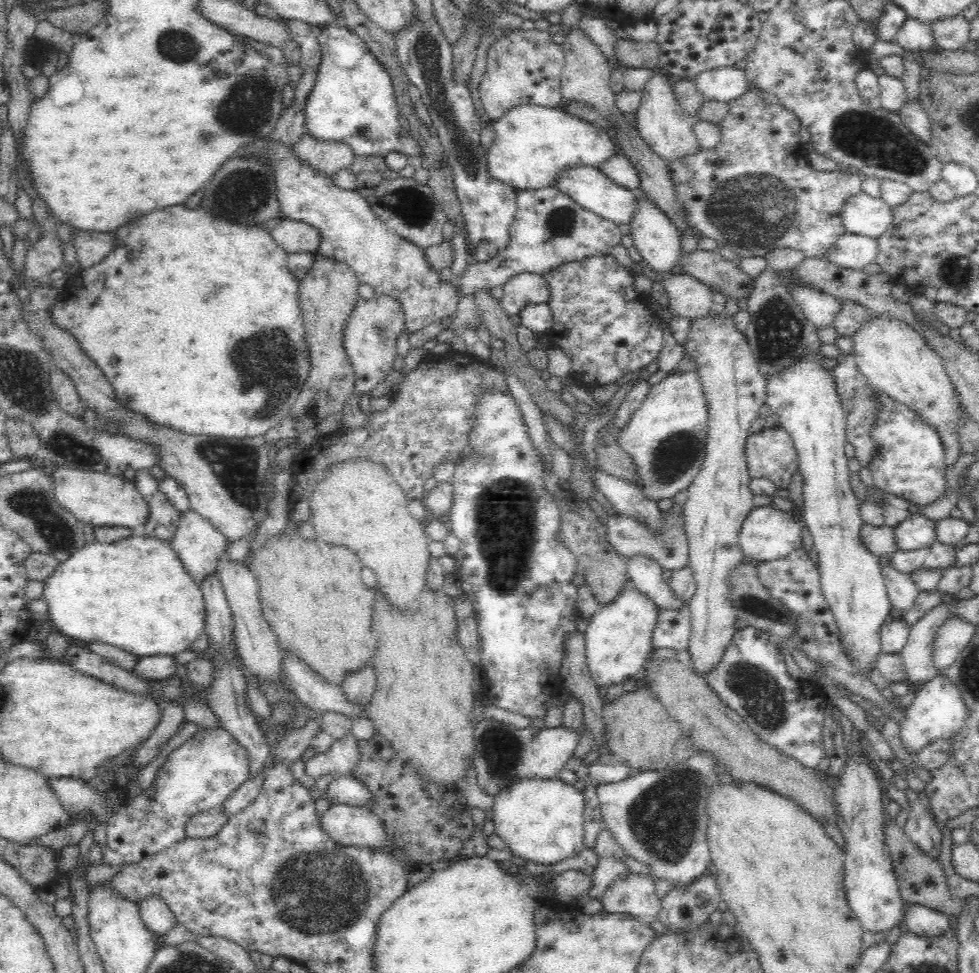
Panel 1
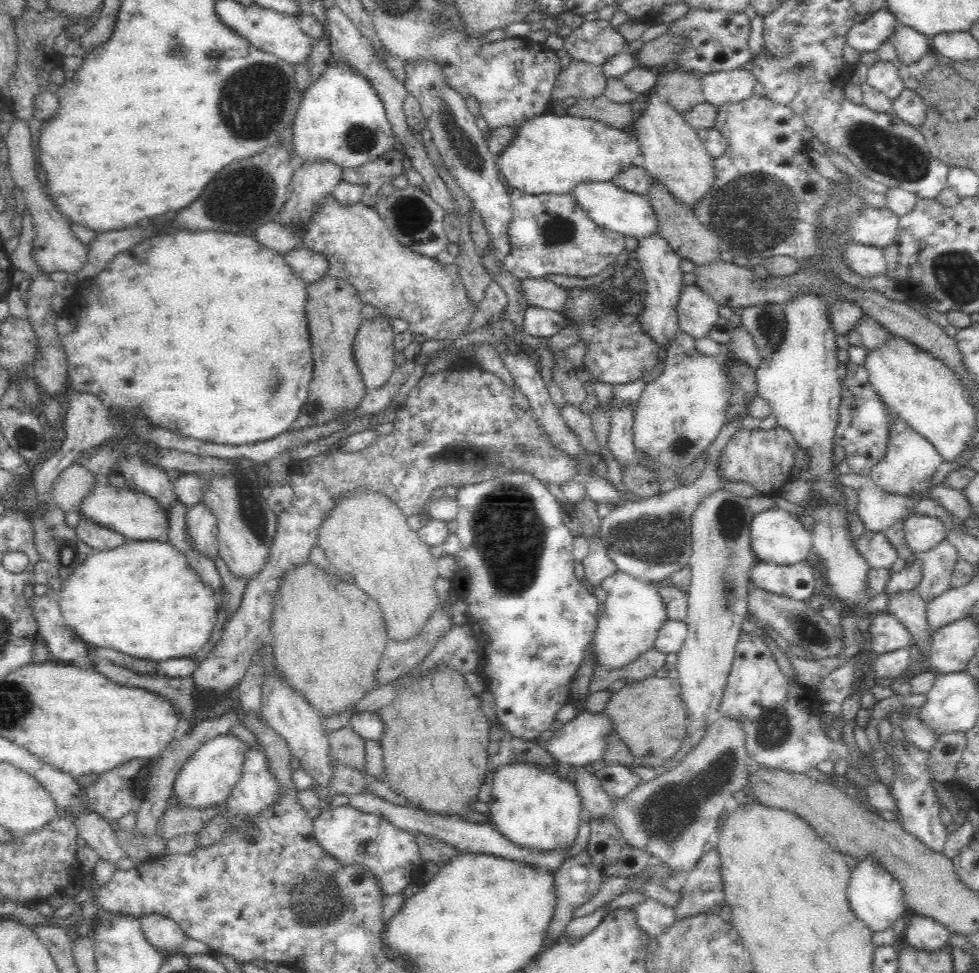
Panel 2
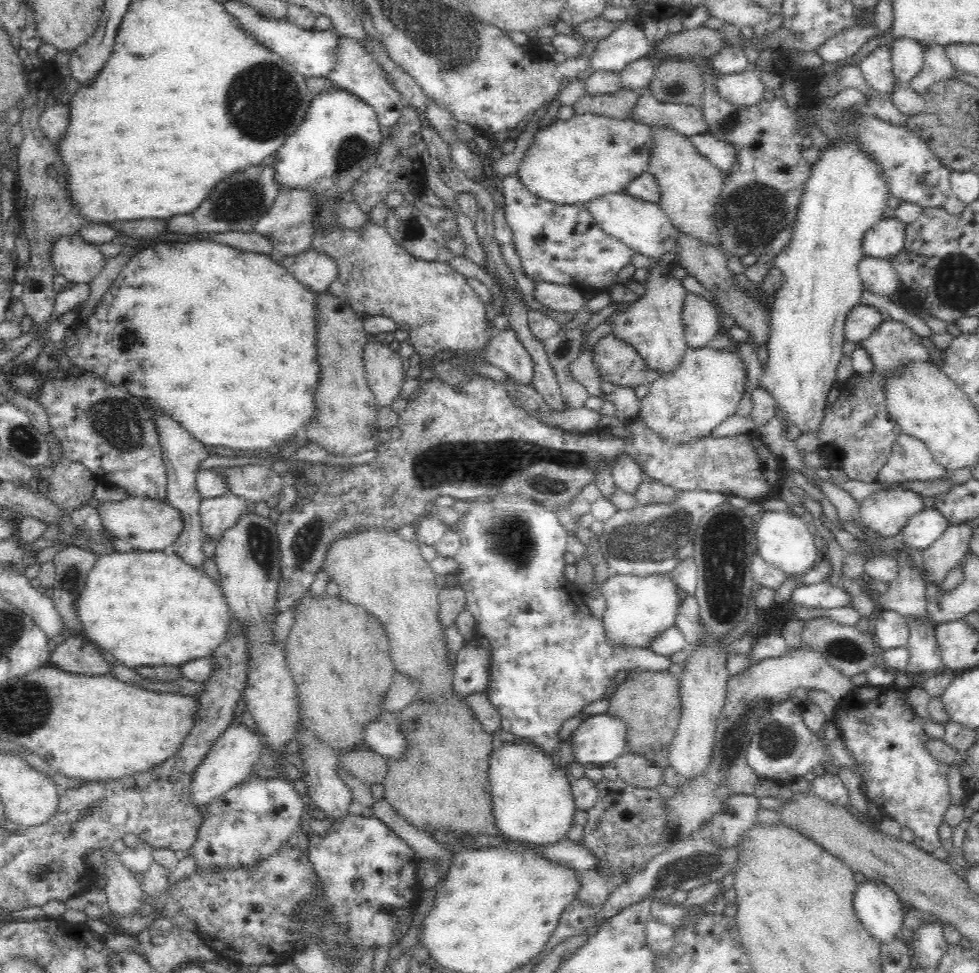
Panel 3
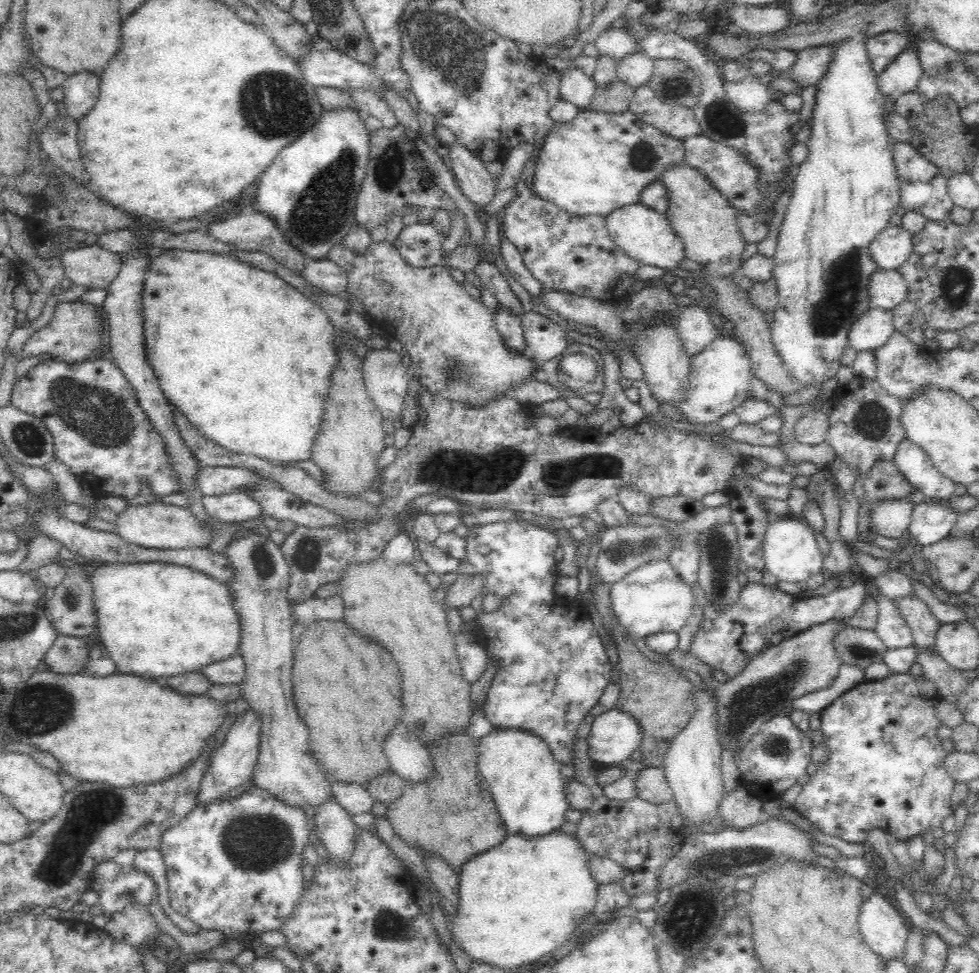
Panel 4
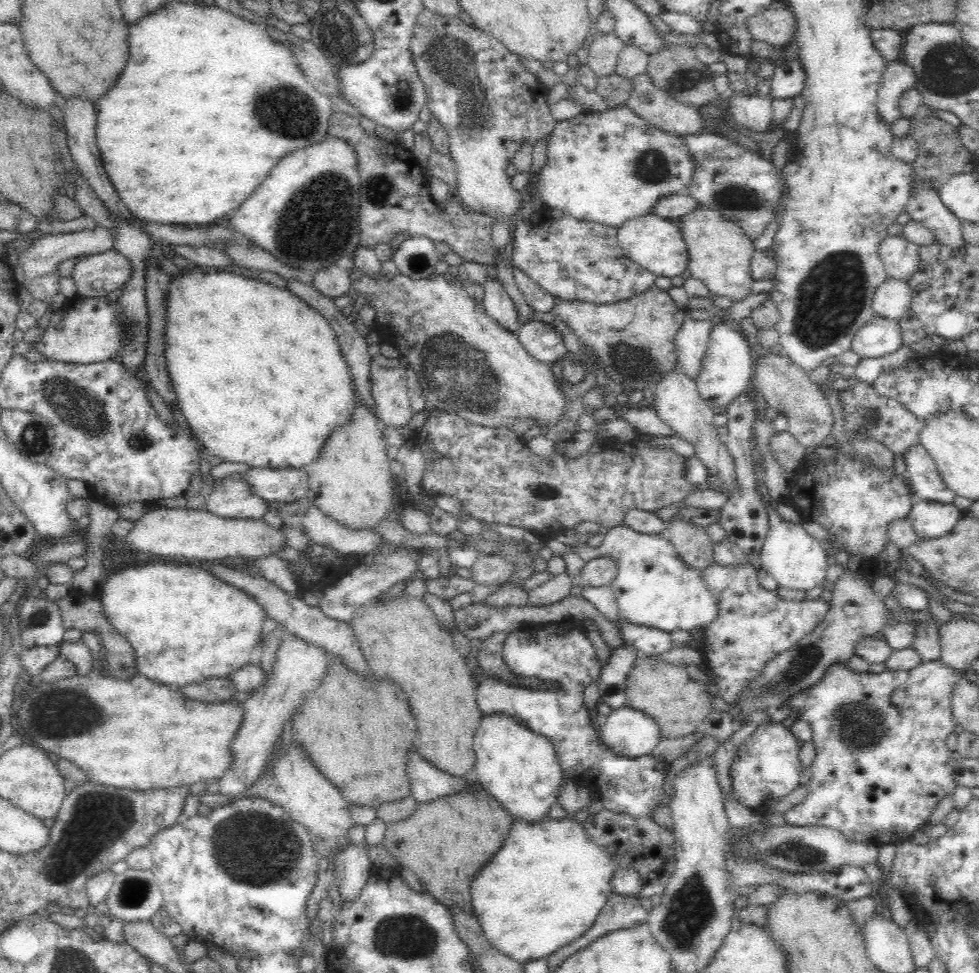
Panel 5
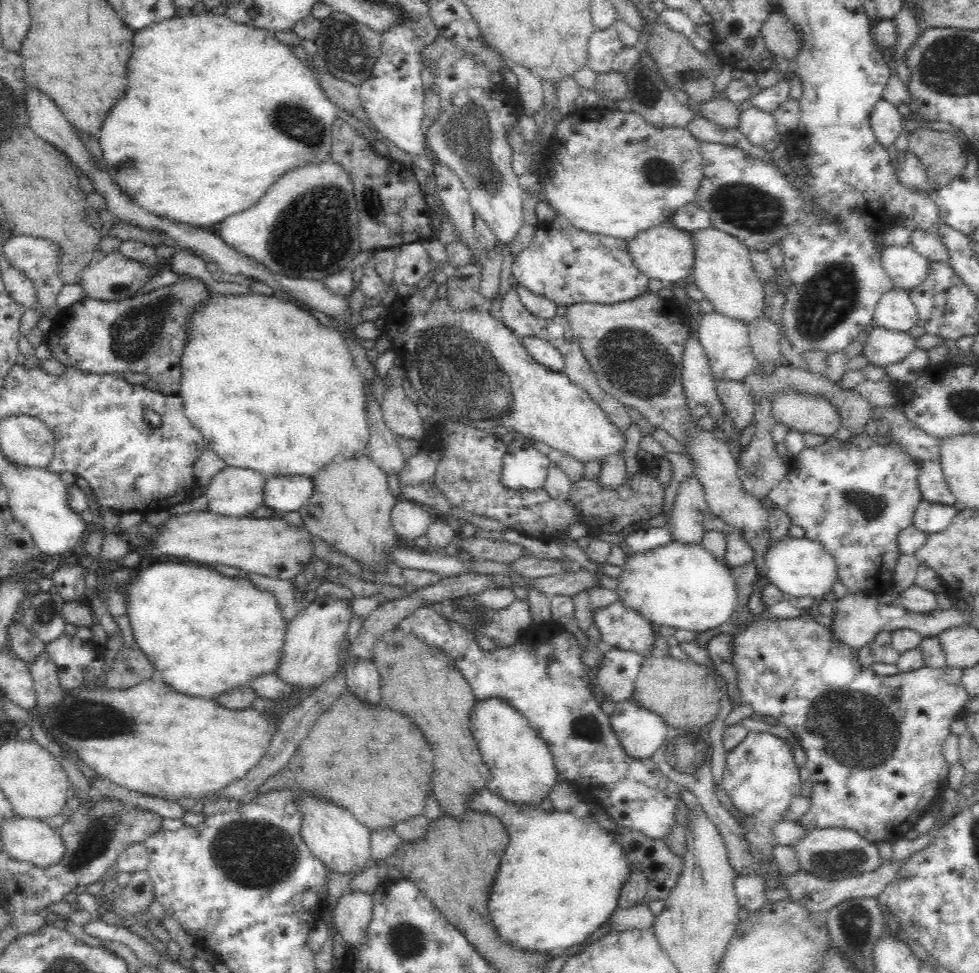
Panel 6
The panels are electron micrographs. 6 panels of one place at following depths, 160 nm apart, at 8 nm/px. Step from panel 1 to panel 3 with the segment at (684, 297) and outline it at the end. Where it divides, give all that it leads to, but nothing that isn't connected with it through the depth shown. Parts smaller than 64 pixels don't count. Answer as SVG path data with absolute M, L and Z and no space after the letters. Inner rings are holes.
M688 292L682 310L687 348L707 346L722 328L719 309L705 297Z

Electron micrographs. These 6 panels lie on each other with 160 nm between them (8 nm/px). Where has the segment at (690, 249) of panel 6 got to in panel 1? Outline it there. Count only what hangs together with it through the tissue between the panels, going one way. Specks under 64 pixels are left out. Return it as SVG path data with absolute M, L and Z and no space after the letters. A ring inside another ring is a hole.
M574 165L559 172L554 187L560 193L566 194L581 208L593 212L601 218L610 220L616 225L629 225L634 220L634 213L638 212L638 195L636 191L616 184L610 180L598 167L590 165Z

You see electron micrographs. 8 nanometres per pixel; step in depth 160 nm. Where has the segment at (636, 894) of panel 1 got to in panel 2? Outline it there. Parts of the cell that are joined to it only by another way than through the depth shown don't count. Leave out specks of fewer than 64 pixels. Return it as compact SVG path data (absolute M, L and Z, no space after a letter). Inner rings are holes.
M646 898L635 908L639 927L650 937L664 934L675 921L675 910L668 908L660 901Z

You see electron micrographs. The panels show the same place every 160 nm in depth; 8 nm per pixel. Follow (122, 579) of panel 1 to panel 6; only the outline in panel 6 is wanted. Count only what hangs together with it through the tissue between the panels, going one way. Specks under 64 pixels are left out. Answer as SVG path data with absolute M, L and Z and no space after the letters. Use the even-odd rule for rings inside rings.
M160 562L160 564L154 564L150 568L140 570L136 576L134 575L127 584L125 594L127 595L126 614L130 618L129 623L131 624L138 648L148 657L148 660L152 662L154 668L158 671L157 679L169 685L175 692L192 698L216 700L216 698L222 696L222 693L232 692L232 690L238 690L238 688L246 688L246 686L250 687L250 682L260 678L262 675L276 674L276 667L285 645L288 619L282 615L276 597L267 590L259 589L250 578L240 575L238 575L238 578L228 578L228 576L222 576L222 574L218 574L214 570L208 570L208 568Z

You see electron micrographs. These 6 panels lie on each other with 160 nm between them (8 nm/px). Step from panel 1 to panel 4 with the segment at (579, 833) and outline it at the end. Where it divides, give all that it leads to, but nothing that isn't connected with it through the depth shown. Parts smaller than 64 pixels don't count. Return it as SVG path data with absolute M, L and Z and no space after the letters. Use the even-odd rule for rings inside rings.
M494 727L487 736L479 738L476 752L477 769L486 779L498 813L509 833L544 836L561 828L565 823L565 813L568 809L565 795L566 781L560 774L561 764L554 760L552 749L548 747L546 741L530 732Z

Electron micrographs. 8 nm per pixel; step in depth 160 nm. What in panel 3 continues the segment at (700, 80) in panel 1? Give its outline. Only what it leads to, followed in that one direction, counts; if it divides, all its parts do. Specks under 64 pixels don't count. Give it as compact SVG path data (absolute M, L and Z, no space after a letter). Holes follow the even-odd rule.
M748 69L734 74L718 74L715 87L722 98L738 106L753 107L768 96L760 74Z

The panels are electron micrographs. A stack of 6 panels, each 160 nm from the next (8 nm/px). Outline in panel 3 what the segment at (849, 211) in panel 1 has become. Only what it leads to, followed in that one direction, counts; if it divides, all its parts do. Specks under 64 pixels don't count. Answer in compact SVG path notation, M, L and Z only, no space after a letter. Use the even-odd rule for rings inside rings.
M885 218L872 230L868 230L862 240L865 256L879 260L891 260L906 246L906 226L896 218Z

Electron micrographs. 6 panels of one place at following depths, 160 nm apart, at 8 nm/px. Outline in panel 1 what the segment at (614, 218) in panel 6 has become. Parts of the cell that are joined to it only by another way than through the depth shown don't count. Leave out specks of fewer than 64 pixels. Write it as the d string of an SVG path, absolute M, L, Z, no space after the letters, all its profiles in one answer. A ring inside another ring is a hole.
M524 103L523 105L518 105L512 107L505 115L502 115L500 118L496 119L494 122L488 124L491 129L495 132L495 139L493 144L487 146L487 169L490 173L490 176L497 178L500 182L503 182L505 185L510 185L514 187L516 191L522 190L538 190L544 189L546 187L554 188L554 182L557 181L557 176L560 171L567 169L570 166L574 165L590 165L593 167L601 168L601 164L604 161L607 161L610 157L613 157L616 154L620 154L620 150L615 144L615 139L612 137L612 133L608 129L598 128L581 118L566 112L564 107L545 107L542 105L532 105L532 103Z

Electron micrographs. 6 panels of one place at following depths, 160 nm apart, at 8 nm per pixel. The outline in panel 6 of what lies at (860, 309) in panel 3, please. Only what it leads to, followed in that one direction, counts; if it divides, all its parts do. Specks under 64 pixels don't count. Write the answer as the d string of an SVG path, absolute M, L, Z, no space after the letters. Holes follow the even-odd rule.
M875 327L866 338L863 355L872 364L885 367L904 360L916 349L916 340L907 332Z

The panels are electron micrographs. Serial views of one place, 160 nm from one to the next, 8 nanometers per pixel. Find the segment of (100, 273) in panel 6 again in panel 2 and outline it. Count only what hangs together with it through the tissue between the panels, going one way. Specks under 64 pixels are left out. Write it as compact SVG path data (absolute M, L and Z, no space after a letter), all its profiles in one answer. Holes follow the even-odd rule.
M18 117L10 125L9 133L6 138L6 146L9 154L9 170L13 177L13 182L22 191L24 201L28 211L34 217L34 236L33 250L34 259L38 261L38 267L46 273L65 272L76 274L88 264L88 249L71 230L69 220L63 217L62 213L55 210L53 200L48 200L44 193L44 188L40 180L36 177L34 169L34 150L32 149L32 134L28 129L28 124L20 121Z

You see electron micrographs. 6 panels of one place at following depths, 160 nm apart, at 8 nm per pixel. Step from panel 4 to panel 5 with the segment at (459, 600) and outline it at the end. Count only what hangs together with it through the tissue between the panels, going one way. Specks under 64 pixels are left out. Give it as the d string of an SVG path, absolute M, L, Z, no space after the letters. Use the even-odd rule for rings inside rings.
M478 551L477 559L470 569L471 580L484 586L492 586L508 581L517 571L517 566L499 554L488 555Z

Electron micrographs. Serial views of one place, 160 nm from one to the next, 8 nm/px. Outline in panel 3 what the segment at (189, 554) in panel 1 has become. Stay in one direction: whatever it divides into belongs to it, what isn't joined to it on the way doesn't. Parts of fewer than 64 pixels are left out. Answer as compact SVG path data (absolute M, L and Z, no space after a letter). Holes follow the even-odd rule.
M230 491L220 496L203 498L199 508L203 536L217 541L238 522L242 513L251 508L248 501Z

